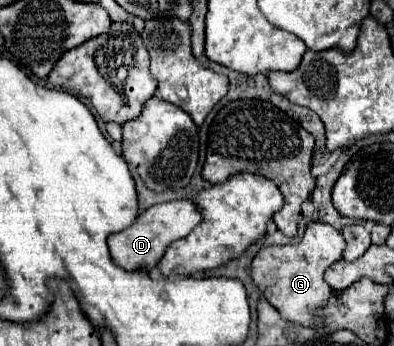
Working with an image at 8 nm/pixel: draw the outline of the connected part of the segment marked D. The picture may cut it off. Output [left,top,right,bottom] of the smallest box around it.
[108,199,202,271]

